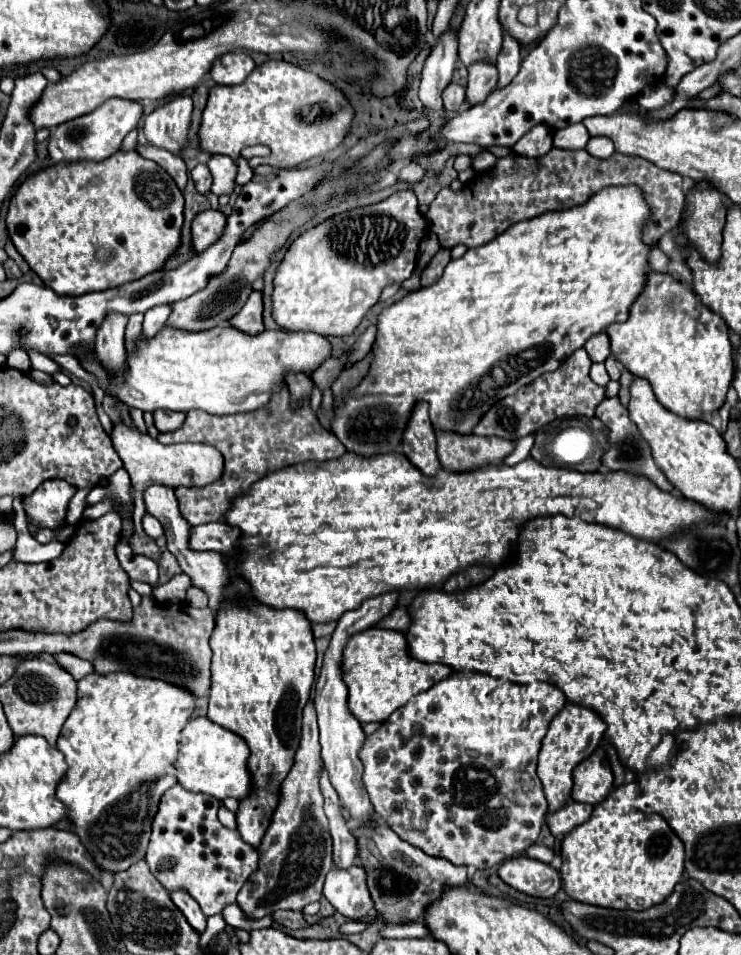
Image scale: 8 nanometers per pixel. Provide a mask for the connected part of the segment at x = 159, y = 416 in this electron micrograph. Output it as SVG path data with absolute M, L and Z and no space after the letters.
M155 410L153 418L155 418L155 428L159 432L171 432L171 430L177 430L183 424L185 414L171 412L171 410Z

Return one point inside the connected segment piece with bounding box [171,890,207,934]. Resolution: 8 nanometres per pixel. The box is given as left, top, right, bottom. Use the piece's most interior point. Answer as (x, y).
(190, 908)

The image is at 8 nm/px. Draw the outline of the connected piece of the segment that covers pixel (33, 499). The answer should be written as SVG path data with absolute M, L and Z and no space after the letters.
M47 480L29 498L25 498L23 506L29 520L29 534L35 536L37 528L57 530L63 526L67 504L75 490L77 488L65 480Z

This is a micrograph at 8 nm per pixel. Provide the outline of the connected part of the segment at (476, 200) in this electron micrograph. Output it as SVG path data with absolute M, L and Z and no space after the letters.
M551 148L541 158L525 158L513 152L505 158L499 158L495 168L477 174L459 192L443 188L429 204L425 218L443 248L453 248L457 244L475 248L487 244L515 222L529 220L545 212L575 208L579 204L585 204L587 198L607 186L627 184L635 184L651 208L651 218L647 218L643 226L643 240L649 246L655 246L655 242L665 232L673 230L681 222L685 204L685 194L681 188L683 178L679 174L661 170L639 156L627 156L619 152L613 152L605 160L591 156L587 150Z

